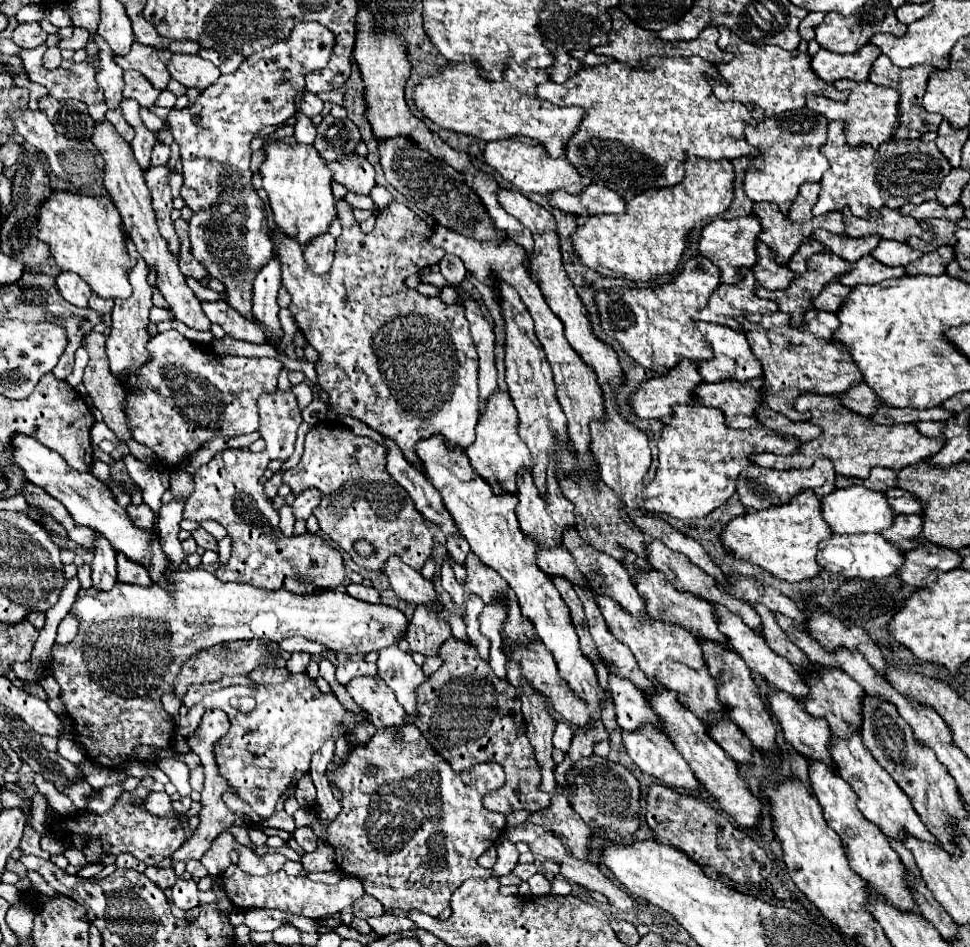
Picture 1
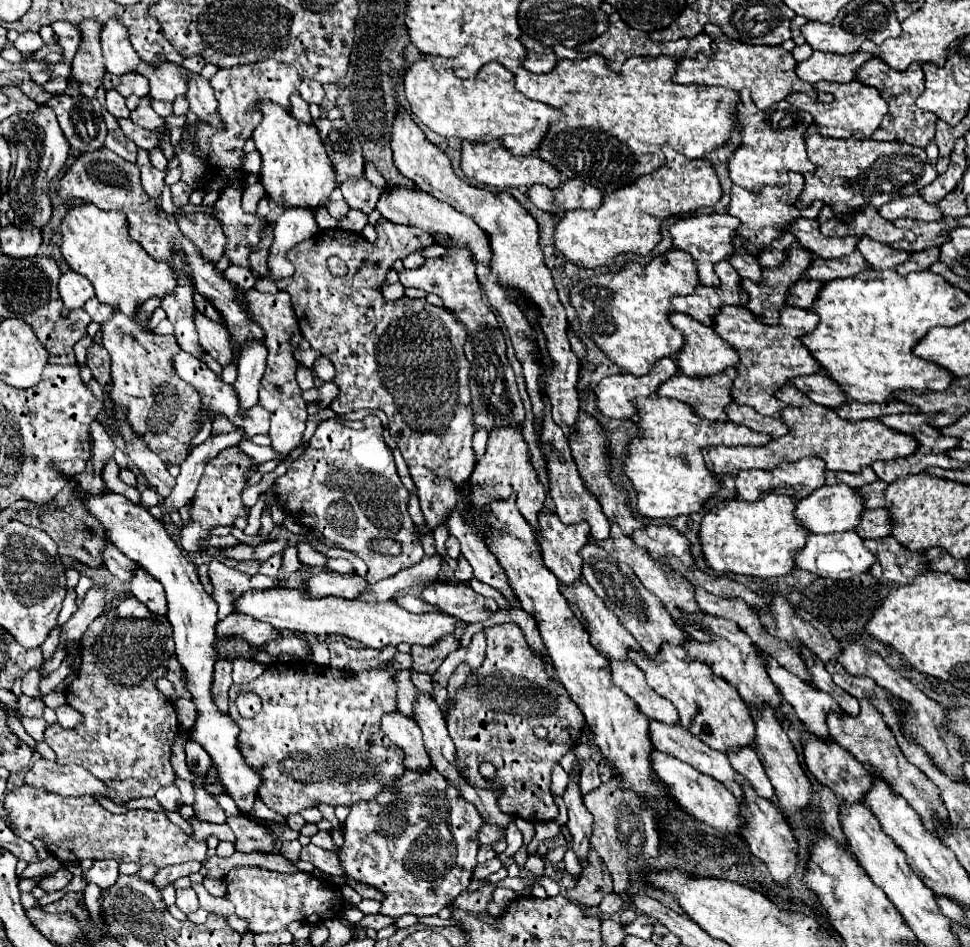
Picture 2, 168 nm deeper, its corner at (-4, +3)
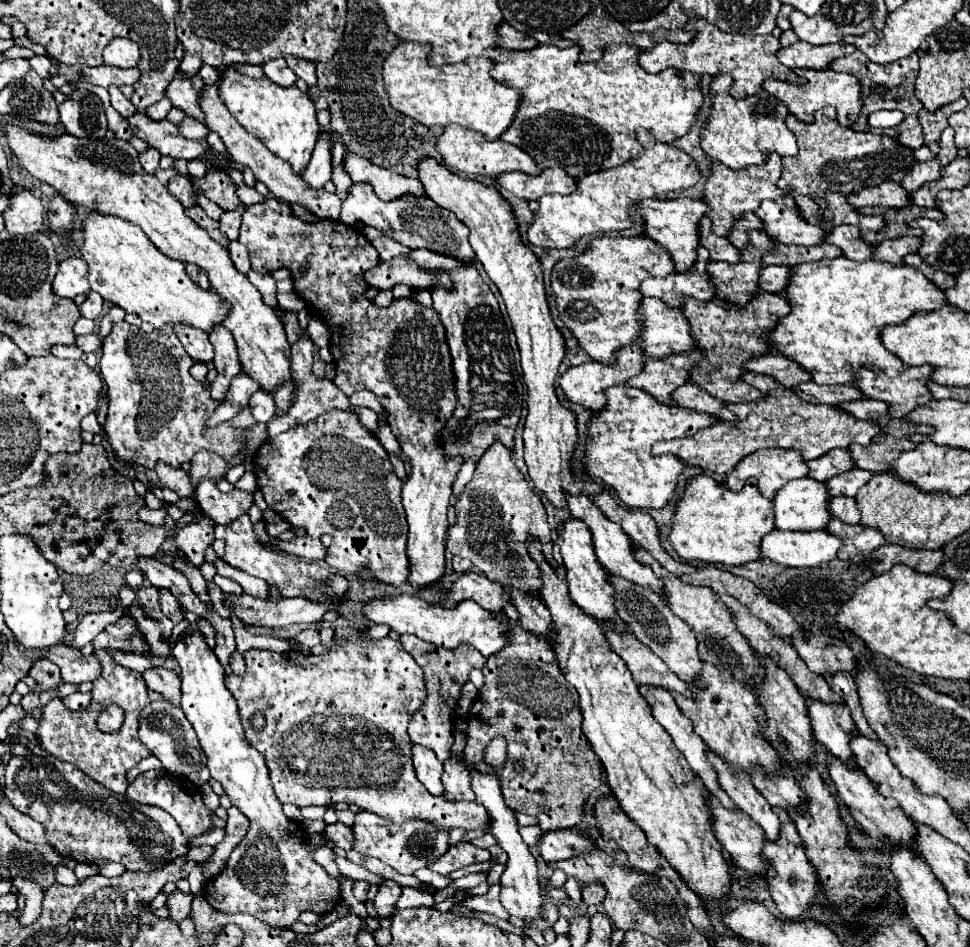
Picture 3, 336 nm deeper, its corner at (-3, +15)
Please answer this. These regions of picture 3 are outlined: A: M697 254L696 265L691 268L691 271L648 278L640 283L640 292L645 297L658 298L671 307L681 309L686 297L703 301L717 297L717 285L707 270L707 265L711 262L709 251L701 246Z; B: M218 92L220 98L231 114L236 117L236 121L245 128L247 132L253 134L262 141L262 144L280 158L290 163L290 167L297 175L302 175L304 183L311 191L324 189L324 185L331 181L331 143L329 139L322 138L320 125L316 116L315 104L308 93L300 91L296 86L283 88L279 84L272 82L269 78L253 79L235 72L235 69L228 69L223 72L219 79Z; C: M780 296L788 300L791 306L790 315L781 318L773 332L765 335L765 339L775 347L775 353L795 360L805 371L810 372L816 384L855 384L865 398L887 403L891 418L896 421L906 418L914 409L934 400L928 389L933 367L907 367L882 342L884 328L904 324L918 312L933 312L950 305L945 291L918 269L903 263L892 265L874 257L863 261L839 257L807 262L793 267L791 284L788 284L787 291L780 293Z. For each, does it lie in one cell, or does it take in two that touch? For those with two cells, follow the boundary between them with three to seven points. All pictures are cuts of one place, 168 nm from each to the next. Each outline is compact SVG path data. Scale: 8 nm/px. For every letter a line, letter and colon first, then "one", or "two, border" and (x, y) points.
A: one
B: two, border (321, 138), (315, 144), (302, 174)
C: two, border (906, 366), (892, 376), (862, 367), (856, 373), (855, 383)

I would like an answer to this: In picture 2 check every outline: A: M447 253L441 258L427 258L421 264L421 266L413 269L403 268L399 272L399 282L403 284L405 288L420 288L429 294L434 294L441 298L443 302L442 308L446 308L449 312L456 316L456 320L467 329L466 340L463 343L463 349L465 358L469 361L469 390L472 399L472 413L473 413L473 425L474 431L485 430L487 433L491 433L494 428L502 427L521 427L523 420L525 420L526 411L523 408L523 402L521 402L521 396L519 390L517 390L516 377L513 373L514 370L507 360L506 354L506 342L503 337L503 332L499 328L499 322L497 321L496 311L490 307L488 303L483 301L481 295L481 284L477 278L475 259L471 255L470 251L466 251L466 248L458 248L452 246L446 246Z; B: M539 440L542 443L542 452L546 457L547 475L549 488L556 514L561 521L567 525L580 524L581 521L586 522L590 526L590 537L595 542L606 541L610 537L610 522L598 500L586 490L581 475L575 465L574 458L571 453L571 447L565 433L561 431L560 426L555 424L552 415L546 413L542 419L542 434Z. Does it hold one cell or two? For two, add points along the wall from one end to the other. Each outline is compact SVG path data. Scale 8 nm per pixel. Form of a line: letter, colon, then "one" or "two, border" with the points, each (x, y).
A: one
B: one

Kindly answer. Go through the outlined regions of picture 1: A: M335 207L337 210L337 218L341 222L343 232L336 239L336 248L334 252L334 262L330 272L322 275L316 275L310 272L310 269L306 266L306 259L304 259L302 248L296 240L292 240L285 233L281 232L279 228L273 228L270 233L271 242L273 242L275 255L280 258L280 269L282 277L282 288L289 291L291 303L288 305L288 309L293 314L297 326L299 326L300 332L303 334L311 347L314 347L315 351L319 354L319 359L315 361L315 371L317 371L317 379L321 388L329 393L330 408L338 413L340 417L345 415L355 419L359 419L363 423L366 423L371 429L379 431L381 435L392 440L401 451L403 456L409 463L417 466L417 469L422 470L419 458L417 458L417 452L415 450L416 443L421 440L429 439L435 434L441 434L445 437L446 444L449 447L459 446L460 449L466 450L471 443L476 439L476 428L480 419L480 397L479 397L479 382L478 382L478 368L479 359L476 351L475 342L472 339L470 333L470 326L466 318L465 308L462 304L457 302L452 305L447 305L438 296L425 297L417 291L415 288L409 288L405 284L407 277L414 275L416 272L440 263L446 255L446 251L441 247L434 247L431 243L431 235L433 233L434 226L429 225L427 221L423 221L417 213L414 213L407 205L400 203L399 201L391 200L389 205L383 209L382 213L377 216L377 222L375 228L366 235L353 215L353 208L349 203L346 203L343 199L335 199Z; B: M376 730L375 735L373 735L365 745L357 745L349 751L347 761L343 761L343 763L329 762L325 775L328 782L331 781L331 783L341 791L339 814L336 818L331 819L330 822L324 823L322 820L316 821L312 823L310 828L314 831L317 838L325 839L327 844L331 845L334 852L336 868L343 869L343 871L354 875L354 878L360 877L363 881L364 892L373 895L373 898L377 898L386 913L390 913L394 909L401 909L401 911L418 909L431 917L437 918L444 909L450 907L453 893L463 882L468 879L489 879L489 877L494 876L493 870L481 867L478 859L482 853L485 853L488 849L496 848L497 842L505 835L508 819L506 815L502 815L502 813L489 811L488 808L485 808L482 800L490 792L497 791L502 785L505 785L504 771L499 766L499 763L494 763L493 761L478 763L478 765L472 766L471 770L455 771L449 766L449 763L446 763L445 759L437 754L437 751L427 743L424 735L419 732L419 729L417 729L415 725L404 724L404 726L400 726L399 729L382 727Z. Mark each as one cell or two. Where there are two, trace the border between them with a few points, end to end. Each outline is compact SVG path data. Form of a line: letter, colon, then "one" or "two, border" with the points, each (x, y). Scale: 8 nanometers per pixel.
A: one
B: one

